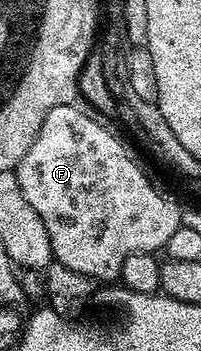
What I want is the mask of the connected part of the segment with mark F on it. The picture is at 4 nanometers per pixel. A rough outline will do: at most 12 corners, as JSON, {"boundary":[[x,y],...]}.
{"boundary":[[77,103],[18,163],[55,261],[96,282],[183,227]]}

